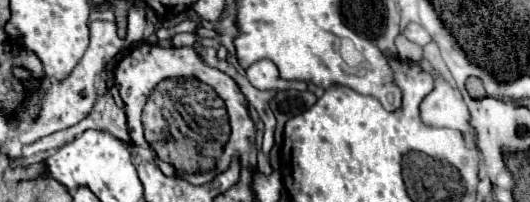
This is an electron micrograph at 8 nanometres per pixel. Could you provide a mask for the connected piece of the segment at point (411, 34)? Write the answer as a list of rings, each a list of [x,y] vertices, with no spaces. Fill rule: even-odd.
[[[408,24],[408,26],[404,28],[404,36],[406,36],[408,40],[416,42],[416,44],[422,44],[422,46],[430,40],[430,38],[426,36],[424,28],[422,28],[422,26],[418,26],[418,24]]]

